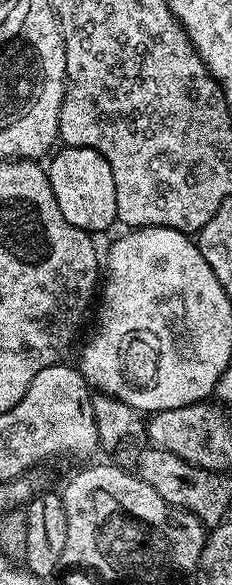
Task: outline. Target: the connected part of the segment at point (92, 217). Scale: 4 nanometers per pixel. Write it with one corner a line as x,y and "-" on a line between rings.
62,146
58,149
58,153
55,151
49,157
48,175
52,194
56,196
56,206
60,206
60,214
64,214
64,218
72,226
91,234
99,234
105,228
115,227
118,215
112,166
108,166
104,157
91,148

